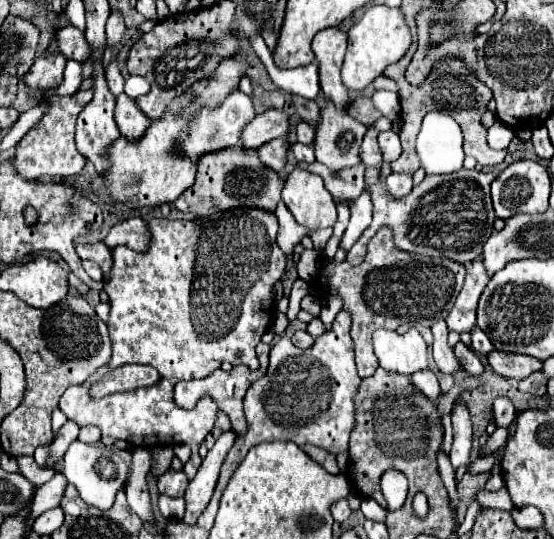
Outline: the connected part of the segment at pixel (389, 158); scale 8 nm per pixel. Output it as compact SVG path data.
M395 131L379 133L379 149L381 149L381 153L383 153L383 161L385 161L385 163L393 163L393 161L401 155L399 135L397 135Z

